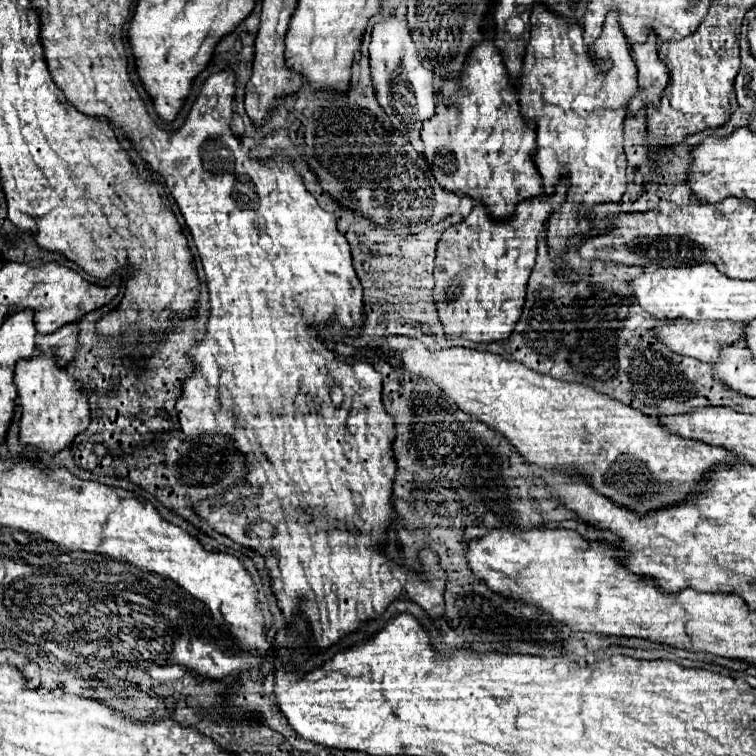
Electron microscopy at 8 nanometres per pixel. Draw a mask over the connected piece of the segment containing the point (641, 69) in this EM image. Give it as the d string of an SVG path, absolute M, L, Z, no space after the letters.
M650 36L646 44L632 44L632 54L638 68L638 92L632 98L628 110L636 114L640 108L658 108L660 96L668 82L668 70L656 52L656 36Z

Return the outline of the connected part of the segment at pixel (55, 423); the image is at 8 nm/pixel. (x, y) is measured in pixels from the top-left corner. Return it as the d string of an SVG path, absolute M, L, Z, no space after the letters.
M50 352L36 354L32 360L24 360L14 370L14 384L22 406L20 420L20 442L48 452L58 454L74 442L90 424L90 406L84 390L78 390L76 382L64 368L58 368Z

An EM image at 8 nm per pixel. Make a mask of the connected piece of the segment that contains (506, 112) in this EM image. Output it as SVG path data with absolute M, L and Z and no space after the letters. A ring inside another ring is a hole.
M486 16L484 22L486 22L486 40L480 46L476 46L474 52L470 52L460 78L444 80L442 90L436 92L436 102L438 102L436 116L424 122L422 142L424 142L424 156L432 170L432 176L444 190L470 196L482 202L486 212L496 220L508 220L508 216L516 212L516 206L522 200L530 200L542 194L542 180L532 162L534 124L522 120L516 90L506 74L500 52L496 52L492 44L492 24L490 24L492 20L488 20ZM442 98L448 98L452 104L444 106L440 102Z

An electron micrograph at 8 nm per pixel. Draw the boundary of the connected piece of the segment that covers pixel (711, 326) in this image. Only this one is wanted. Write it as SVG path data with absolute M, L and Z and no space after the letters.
M668 320L664 326L658 326L656 334L660 336L660 342L672 348L672 352L698 358L702 362L712 362L716 364L720 358L720 350L724 346L732 346L740 340L744 340L744 322L714 322L714 320L704 320L704 322L688 322L688 320Z

